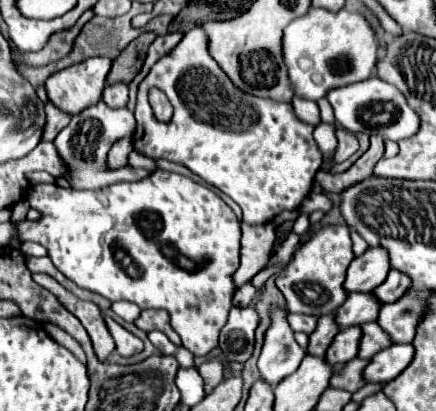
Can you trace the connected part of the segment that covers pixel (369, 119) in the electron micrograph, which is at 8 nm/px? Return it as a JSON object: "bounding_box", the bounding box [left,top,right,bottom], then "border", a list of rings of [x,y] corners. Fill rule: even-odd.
{"bounding_box":[326,75,418,141],"border":[[[372,75],[364,81],[330,89],[326,99],[330,101],[336,121],[352,133],[380,133],[392,141],[406,139],[418,131],[418,115],[406,103],[406,97],[390,83]]]}

